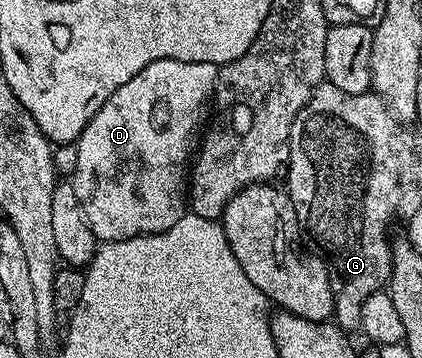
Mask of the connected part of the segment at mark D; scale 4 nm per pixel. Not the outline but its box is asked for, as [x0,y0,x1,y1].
[73,59,219,242]

